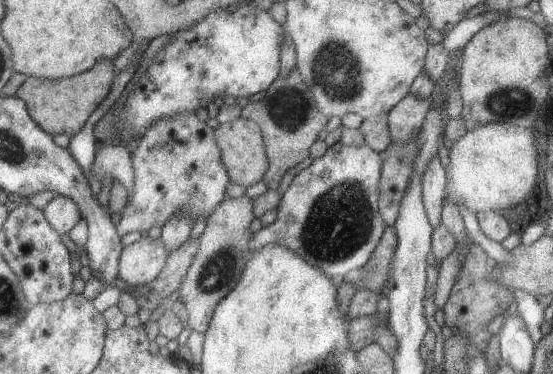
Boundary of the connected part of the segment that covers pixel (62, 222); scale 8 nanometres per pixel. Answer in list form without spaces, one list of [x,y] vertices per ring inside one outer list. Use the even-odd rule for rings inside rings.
[[[59,195],[42,208],[49,226],[60,235],[69,232],[81,218],[78,206],[69,197]]]

